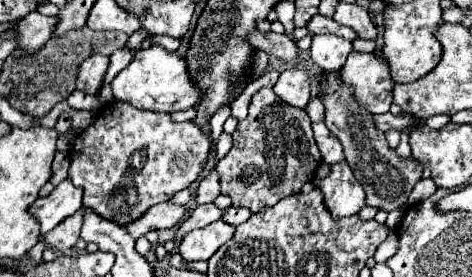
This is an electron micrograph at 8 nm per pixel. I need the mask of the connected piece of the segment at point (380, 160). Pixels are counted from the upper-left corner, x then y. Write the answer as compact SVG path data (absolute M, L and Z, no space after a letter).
M324 72L318 78L318 90L320 90L320 98L326 108L324 122L328 130L342 142L346 162L352 168L356 180L364 186L366 204L386 210L386 212L406 206L414 184L422 178L424 166L416 162L414 158L402 160L388 146L384 132L376 130L374 126L374 116L368 112L368 108L364 108L356 100L356 96L352 94L352 86L342 80L340 72Z

